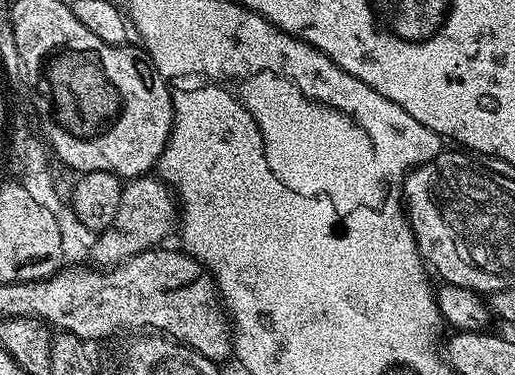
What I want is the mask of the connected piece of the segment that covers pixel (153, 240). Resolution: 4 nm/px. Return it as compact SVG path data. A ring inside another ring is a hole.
M147 173L129 180L120 193L120 209L108 229L97 232L94 244L90 247L89 262L98 269L109 269L123 263L128 257L145 251L153 251L170 234L175 234L180 219L178 200L169 183Z

